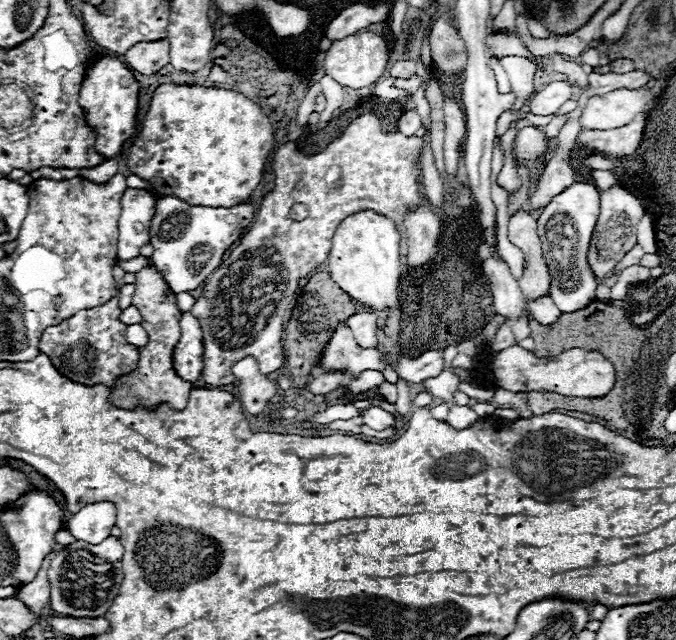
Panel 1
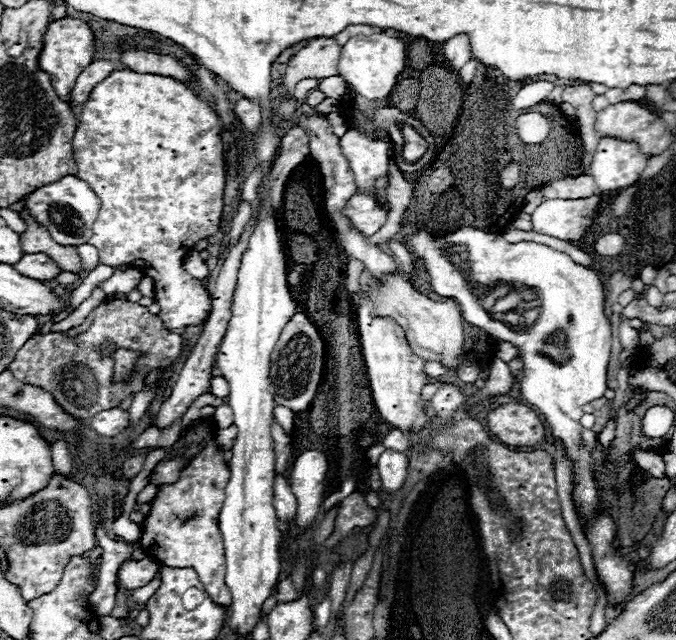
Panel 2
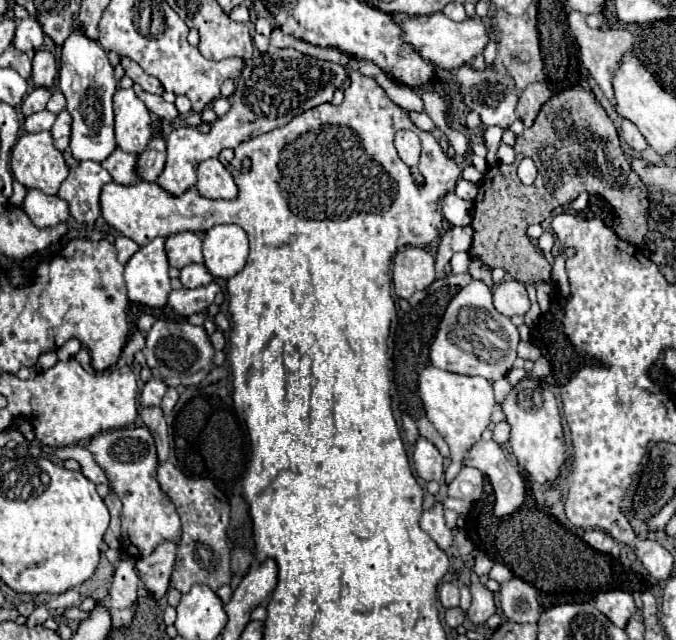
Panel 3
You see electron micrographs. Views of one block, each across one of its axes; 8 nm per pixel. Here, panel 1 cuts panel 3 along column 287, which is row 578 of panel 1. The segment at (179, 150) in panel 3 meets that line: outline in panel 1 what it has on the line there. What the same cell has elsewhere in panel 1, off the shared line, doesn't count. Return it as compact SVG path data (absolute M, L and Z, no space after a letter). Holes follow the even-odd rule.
M108 536L100 544L88 542L74 542L62 548L48 570L50 582L50 608L54 616L72 616L72 618L98 618L108 612L114 598L118 596L118 588L122 582L122 560L124 548L120 546L118 538ZM80 550L80 552L78 552ZM82 550L90 552L92 558L84 558Z

